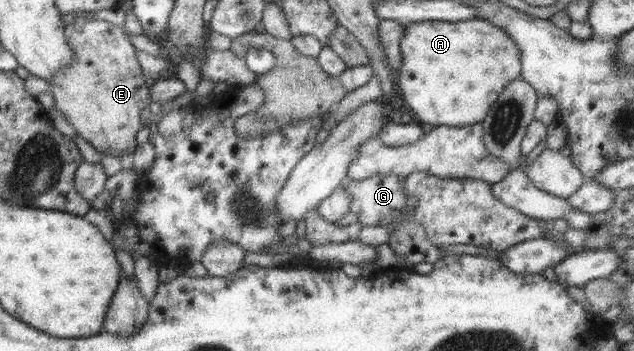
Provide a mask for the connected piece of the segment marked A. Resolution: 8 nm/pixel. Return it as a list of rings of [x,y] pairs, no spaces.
[[[422,21],[405,27],[400,37],[402,63],[396,70],[396,87],[409,111],[428,128],[481,122],[502,89],[520,77],[518,48],[506,31],[486,21]]]

